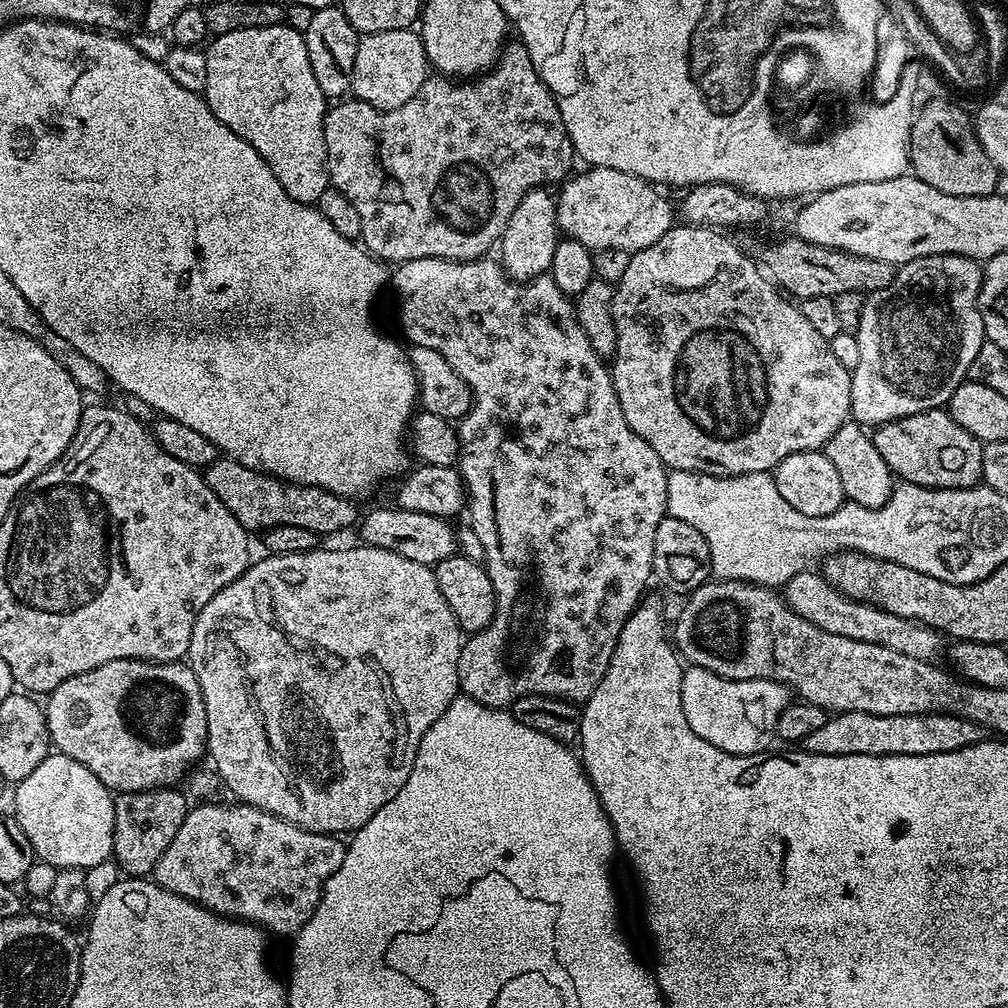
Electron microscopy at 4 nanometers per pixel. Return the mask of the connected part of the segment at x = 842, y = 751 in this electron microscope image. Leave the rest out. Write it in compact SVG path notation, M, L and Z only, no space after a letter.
M838 712L818 730L798 741L799 747L810 754L823 756L929 756L981 744L986 730L980 724L961 716L943 712L927 712L913 716L879 716L861 712Z

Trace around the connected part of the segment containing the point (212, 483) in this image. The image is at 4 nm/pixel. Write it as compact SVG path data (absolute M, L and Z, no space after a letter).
M217 458L213 464L209 464L207 468L203 469L202 475L204 481L210 486L210 490L214 490L214 494L218 494L222 506L226 506L226 510L230 510L230 514L234 514L234 518L238 518L241 526L248 529L249 533L252 534L256 534L256 531L259 533L261 530L278 526L302 526L302 530L314 530L318 534L340 532L343 528L350 527L352 523L353 527L358 520L358 512L356 516L356 508L352 505L355 503L349 497L339 496L325 488L291 484L289 480L280 480L276 476L266 476L262 472L255 472L252 468L242 466L236 460Z

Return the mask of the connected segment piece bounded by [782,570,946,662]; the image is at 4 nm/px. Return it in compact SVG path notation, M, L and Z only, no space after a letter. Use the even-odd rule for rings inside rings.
M805 570L794 574L794 578L790 578L790 582L784 584L782 599L790 610L794 610L794 614L812 620L814 626L826 630L826 634L838 634L842 638L867 644L881 644L890 650L906 654L906 658L918 658L929 662L935 661L935 656L940 651L940 655L945 651L945 637L935 628L919 624L916 620L898 618L870 602L851 600L848 596L841 595L835 585L828 583L819 571L812 571Z

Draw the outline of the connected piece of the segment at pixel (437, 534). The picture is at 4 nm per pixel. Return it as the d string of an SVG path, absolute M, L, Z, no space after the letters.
M391 506L391 508L376 508L365 516L363 513L358 529L360 528L360 536L364 539L361 541L367 547L390 550L402 554L402 558L410 558L410 562L434 566L446 558L457 555L458 536L454 528L452 532L450 525L452 524L442 517Z

